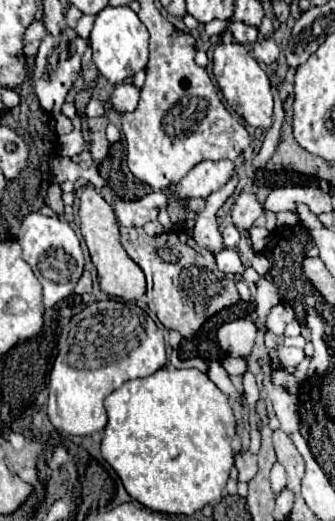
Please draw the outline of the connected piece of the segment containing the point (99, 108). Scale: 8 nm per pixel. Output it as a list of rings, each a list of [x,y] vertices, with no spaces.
[[[91,99],[87,109],[85,109],[87,117],[103,117],[105,113],[107,113],[107,105],[103,101],[99,101],[99,99]]]

